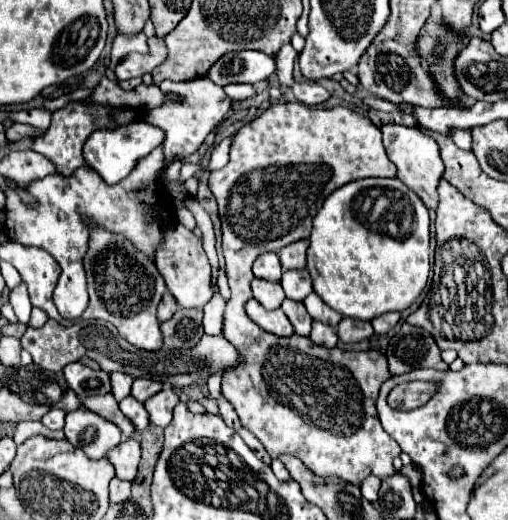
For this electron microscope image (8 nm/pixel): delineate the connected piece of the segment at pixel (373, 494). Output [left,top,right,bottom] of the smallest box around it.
[360,478,380,502]

